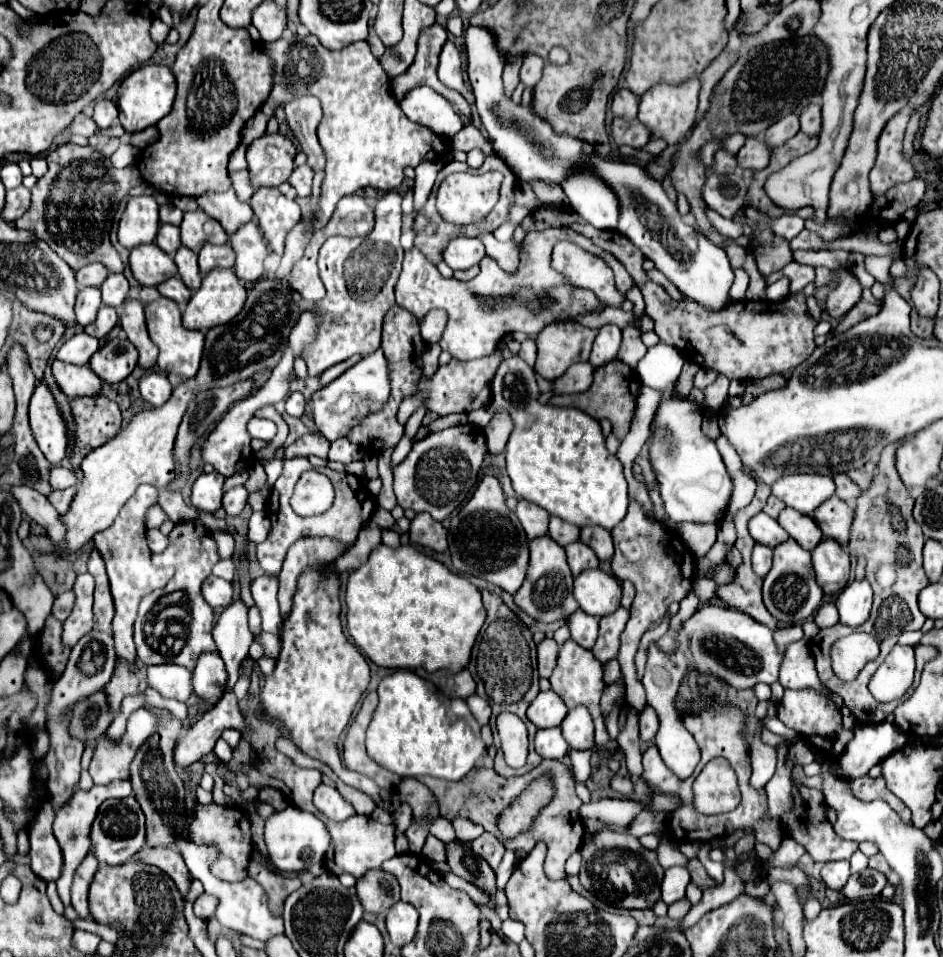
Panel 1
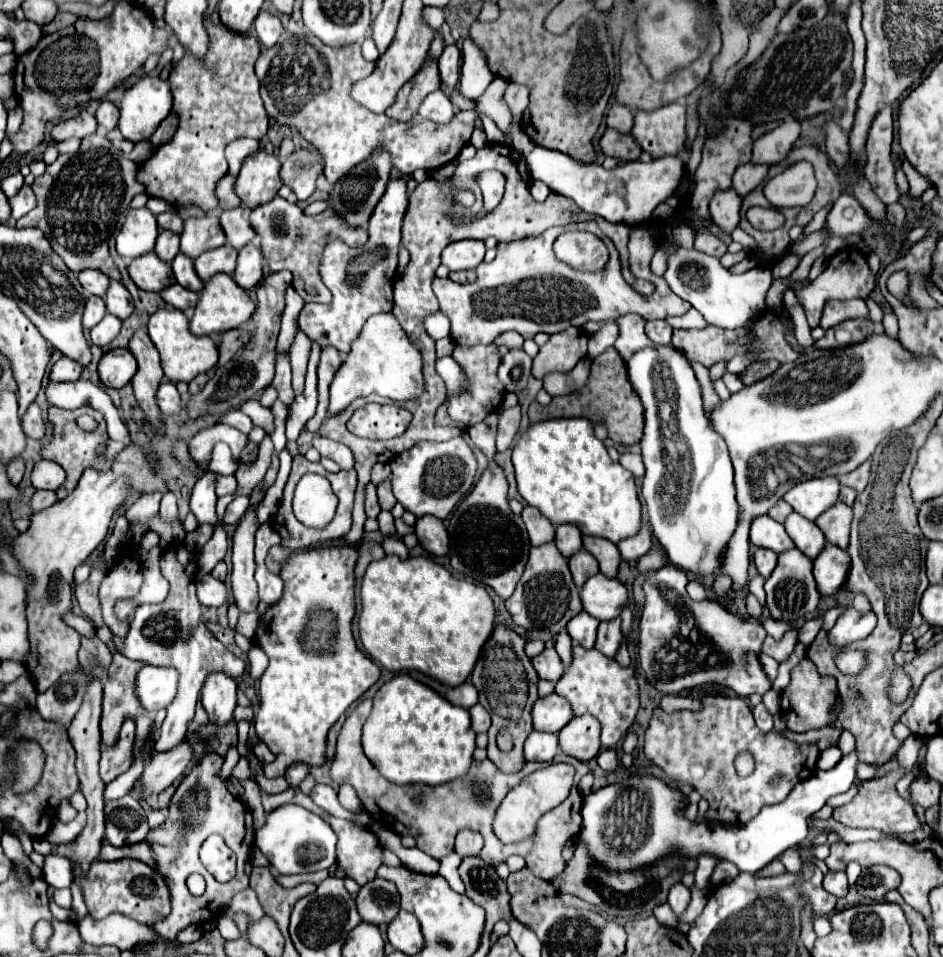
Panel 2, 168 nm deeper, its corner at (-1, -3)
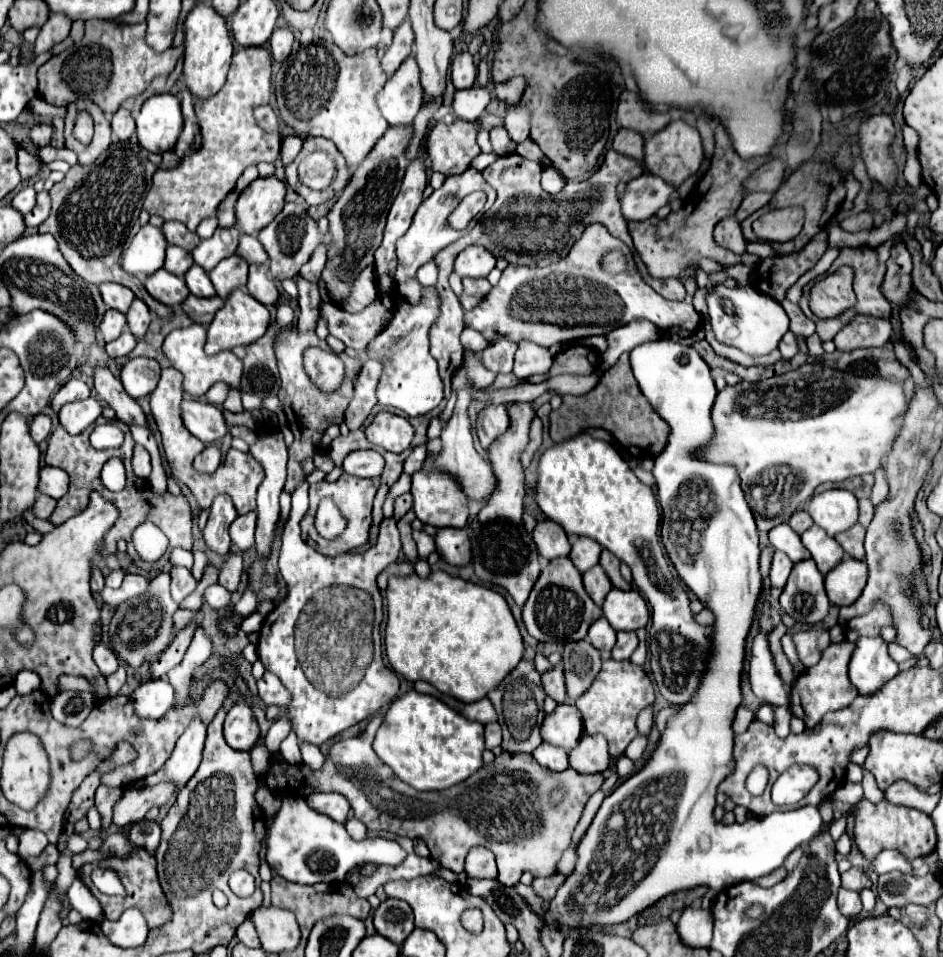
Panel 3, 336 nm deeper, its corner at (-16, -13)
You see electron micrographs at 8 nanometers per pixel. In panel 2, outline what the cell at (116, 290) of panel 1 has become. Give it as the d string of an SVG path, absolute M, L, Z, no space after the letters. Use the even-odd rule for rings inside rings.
M121 282L109 284L109 290L105 294L105 304L107 304L107 312L117 316L119 320L125 320L133 314L133 298Z

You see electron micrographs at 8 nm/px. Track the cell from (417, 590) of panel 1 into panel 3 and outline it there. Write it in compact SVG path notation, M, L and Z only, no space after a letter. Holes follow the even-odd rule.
M440 570L432 572L428 578L418 578L416 574L404 578L392 576L388 580L386 604L388 604L386 606L388 622L384 644L388 662L392 664L394 672L402 674L410 682L426 680L440 692L450 694L462 702L476 702L484 698L490 690L494 690L502 682L508 670L512 670L524 654L518 624L504 596L480 584L466 582L458 576L450 576Z

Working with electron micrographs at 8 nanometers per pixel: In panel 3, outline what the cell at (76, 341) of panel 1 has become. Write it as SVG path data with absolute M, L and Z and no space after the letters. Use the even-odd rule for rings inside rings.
M70 378L54 396L52 400L52 406L54 410L58 412L66 402L74 402L74 400L82 400L82 398L88 398L90 396L90 388L86 382L78 380L78 378Z

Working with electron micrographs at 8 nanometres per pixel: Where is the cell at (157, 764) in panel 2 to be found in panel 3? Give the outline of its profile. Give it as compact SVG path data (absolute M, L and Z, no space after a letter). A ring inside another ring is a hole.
M160 782L156 786L144 786L140 790L128 788L124 790L122 800L116 804L112 822L116 826L128 826L128 824L140 822L152 806L160 808L172 802L176 794L178 794L178 788L174 782Z

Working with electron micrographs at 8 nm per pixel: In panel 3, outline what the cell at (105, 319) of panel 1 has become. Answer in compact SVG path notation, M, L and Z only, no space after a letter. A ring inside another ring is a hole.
M124 330L116 340L112 340L112 342L106 344L106 352L112 358L120 358L120 356L130 354L134 350L134 346L136 346L136 338L132 336L130 330Z

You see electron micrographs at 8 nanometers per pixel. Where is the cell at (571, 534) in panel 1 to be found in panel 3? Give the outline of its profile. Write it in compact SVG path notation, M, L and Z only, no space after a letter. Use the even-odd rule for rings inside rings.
M580 536L580 538L572 544L570 560L574 562L574 566L576 566L580 572L586 572L586 570L590 570L592 566L598 564L600 552L602 552L602 546L600 546L596 540L586 538L586 536Z

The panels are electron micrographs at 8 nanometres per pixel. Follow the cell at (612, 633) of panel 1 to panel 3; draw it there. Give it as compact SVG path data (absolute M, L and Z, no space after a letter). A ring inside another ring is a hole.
M618 632L618 642L612 648L612 658L628 660L630 654L636 650L636 646L638 646L636 632Z

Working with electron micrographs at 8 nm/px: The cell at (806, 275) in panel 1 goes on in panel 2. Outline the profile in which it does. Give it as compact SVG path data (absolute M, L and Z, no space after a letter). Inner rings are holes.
M787 290L787 292L785 292L785 308L789 310L789 314L791 314L791 318L793 318L793 328L795 328L795 338L797 338L797 342L799 342L801 346L809 348L809 346L813 344L811 328L809 328L809 324L807 324L807 320L805 320L805 312L803 312L801 304L797 302L793 290Z

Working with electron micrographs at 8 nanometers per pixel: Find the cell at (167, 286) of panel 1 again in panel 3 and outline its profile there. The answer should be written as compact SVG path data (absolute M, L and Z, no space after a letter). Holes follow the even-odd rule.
M188 296L182 302L182 310L196 322L202 326L208 326L216 314L216 310L220 310L224 304L224 300L220 296L212 296L212 298L198 298L198 296Z

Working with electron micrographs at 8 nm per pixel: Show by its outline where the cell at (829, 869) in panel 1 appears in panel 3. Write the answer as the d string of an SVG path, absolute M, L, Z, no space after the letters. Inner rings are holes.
M840 888L840 890L838 890L838 908L840 908L840 912L842 912L844 916L848 916L848 918L854 918L856 914L860 914L860 912L862 912L862 902L860 902L858 892Z

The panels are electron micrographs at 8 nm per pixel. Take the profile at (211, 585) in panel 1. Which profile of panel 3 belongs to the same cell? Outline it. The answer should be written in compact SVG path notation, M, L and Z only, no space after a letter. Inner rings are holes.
M212 584L212 586L208 586L206 588L206 592L204 592L204 600L214 608L214 610L222 610L222 608L226 608L228 604L230 604L230 592L228 590L224 590L224 586L220 586L220 584Z

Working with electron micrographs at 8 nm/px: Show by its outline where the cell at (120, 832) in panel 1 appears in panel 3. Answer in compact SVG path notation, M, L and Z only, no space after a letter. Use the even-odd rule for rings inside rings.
M142 820L142 822L134 822L128 832L126 832L128 840L144 850L156 850L158 842L160 842L160 826L156 822L150 820Z

